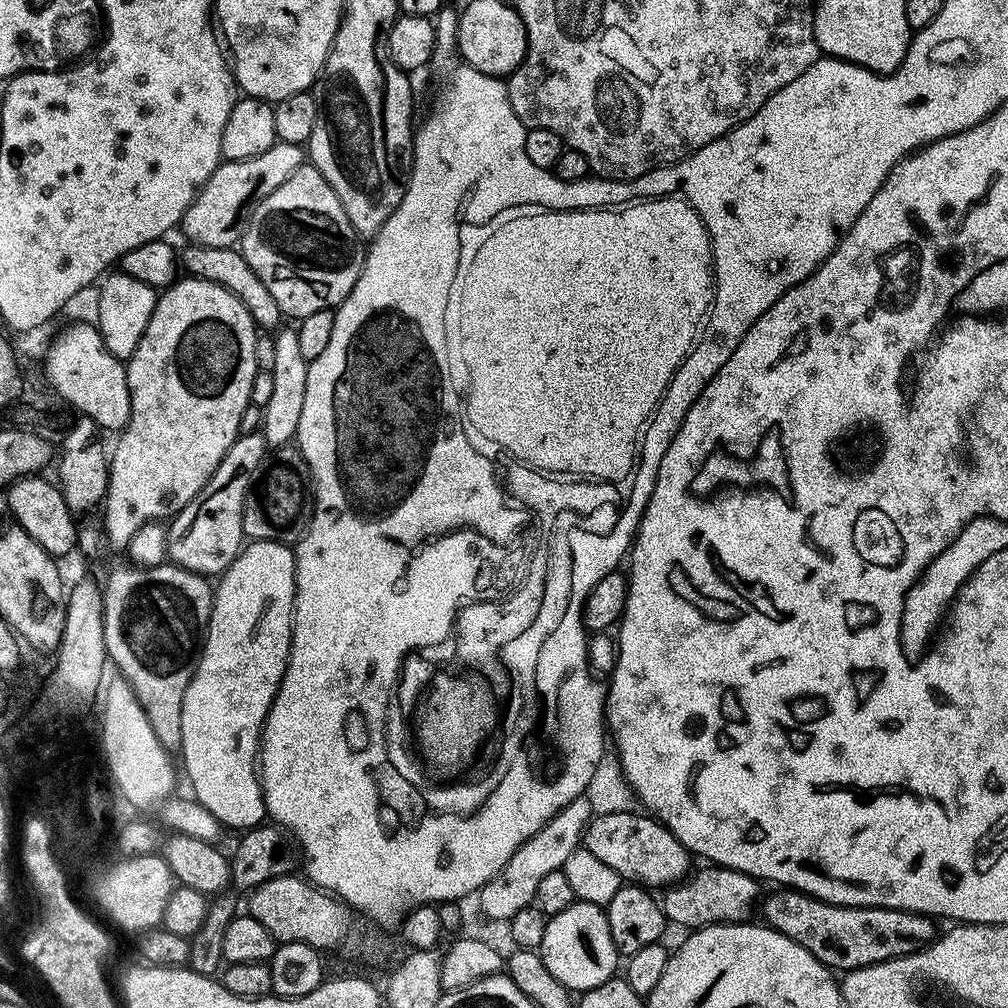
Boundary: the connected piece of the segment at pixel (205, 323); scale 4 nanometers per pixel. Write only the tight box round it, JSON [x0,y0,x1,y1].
[102,278,258,550]

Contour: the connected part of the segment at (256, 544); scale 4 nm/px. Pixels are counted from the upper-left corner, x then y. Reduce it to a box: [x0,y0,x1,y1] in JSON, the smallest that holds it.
[179,540,296,830]

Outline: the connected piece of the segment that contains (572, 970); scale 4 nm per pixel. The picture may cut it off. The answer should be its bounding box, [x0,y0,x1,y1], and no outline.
[538,900,622,994]

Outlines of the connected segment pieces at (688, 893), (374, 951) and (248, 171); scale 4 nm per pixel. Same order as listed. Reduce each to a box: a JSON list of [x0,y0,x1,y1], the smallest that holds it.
[[659,866,761,930],[247,874,388,960],[182,142,306,248]]

